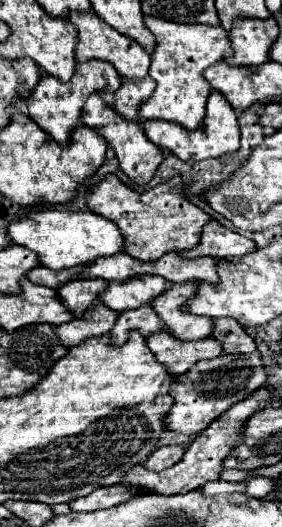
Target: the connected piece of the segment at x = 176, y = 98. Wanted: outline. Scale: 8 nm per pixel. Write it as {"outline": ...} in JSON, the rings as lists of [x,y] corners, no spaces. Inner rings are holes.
{"outline":[[[151,16],[145,18],[145,24],[157,40],[149,68],[149,76],[157,82],[157,88],[155,94],[151,94],[151,98],[143,104],[141,116],[145,120],[167,120],[187,130],[197,130],[205,118],[205,104],[211,94],[211,86],[203,78],[203,72],[233,54],[227,32],[219,26],[181,26],[167,20],[151,20]]]}

